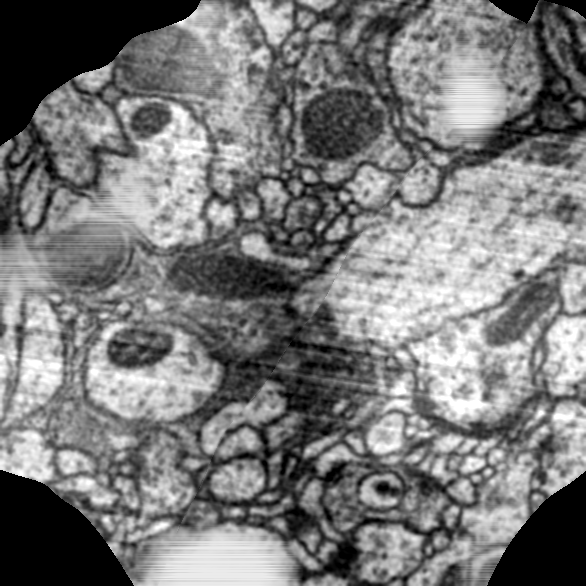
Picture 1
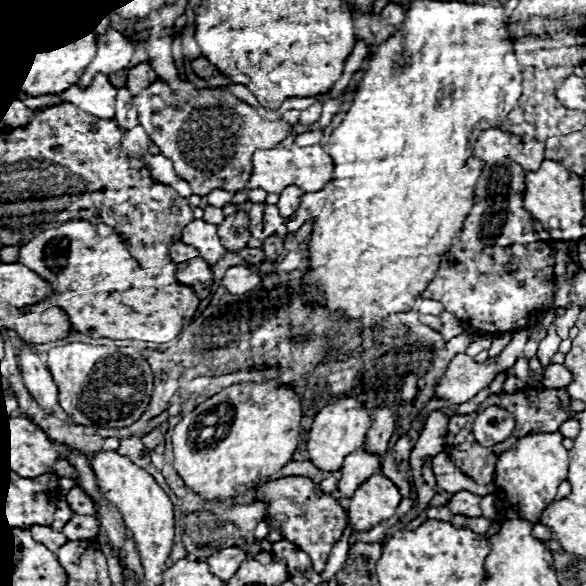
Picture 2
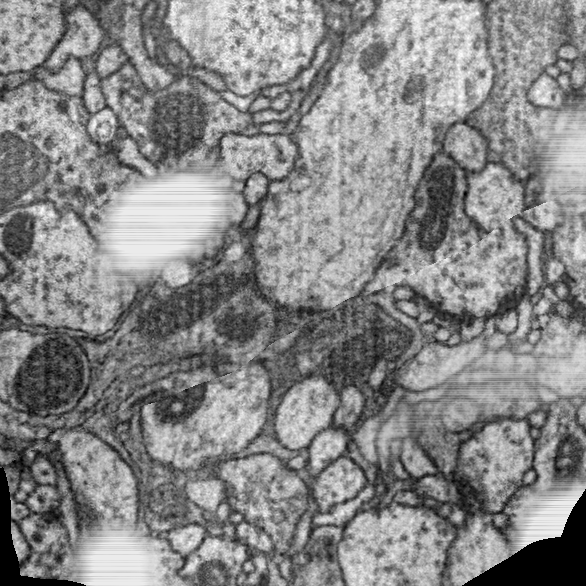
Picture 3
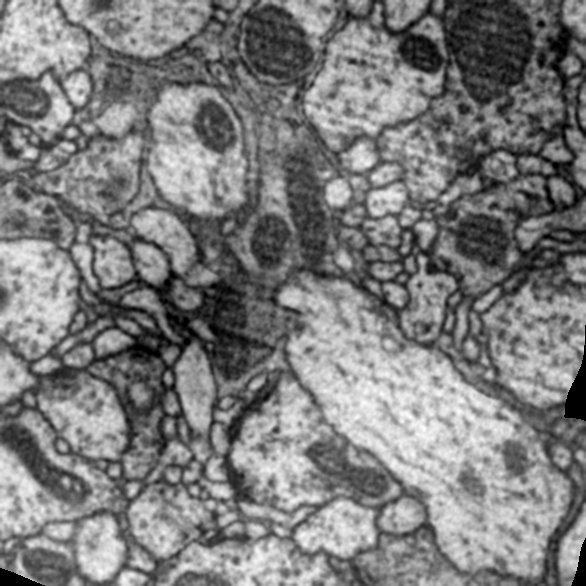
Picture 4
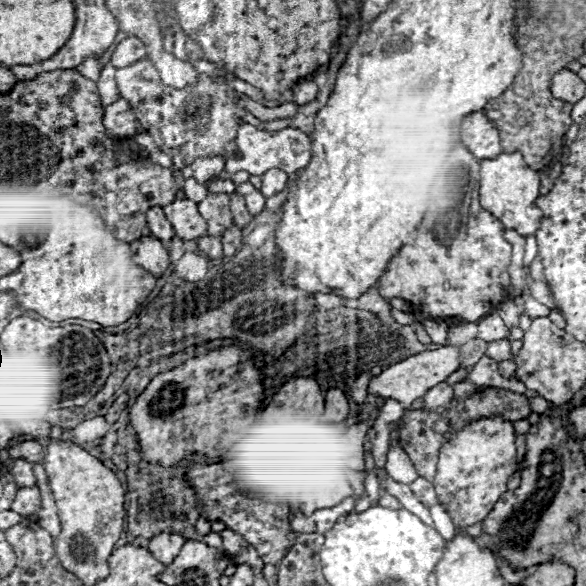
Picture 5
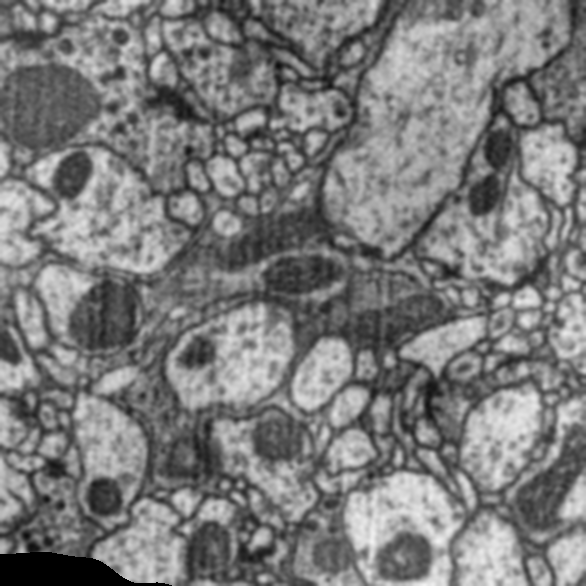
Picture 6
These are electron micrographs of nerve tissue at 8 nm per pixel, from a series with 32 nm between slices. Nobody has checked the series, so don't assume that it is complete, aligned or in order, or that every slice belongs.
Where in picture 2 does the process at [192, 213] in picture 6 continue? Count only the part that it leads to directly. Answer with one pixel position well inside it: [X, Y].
[196, 272]

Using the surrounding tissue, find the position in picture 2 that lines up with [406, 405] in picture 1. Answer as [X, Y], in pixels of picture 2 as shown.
[461, 343]

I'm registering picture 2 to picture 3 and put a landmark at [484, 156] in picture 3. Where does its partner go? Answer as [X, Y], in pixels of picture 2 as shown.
[540, 152]

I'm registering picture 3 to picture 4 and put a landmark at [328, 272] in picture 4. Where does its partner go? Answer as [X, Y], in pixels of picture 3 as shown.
[254, 259]

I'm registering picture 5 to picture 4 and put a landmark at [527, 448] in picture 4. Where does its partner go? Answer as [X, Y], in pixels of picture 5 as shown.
[380, 38]

